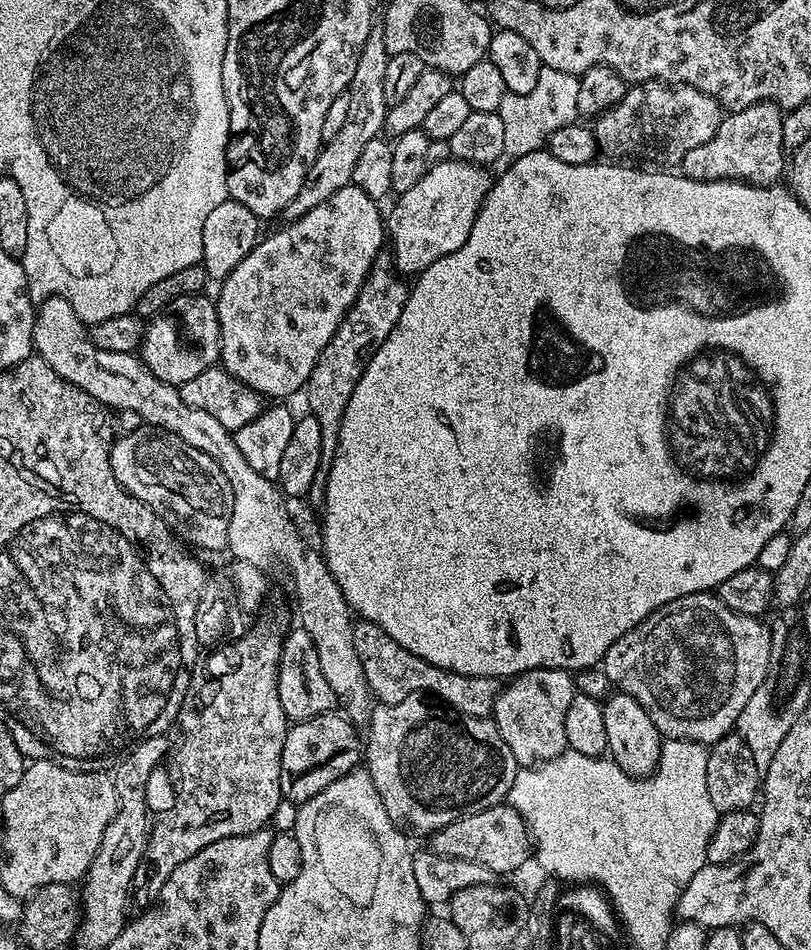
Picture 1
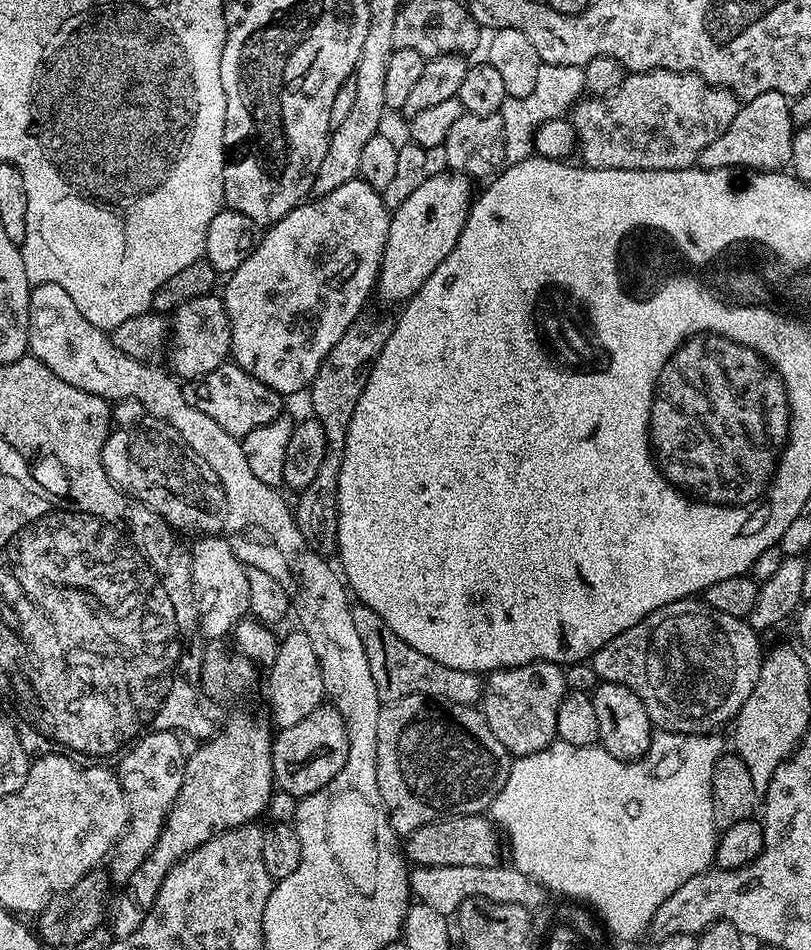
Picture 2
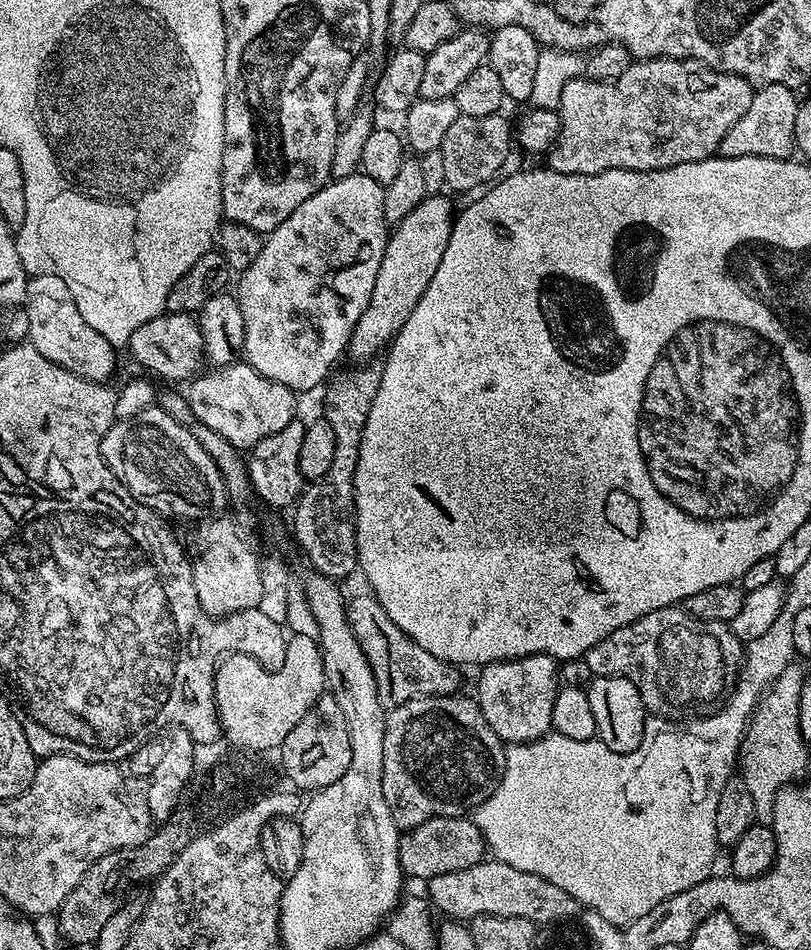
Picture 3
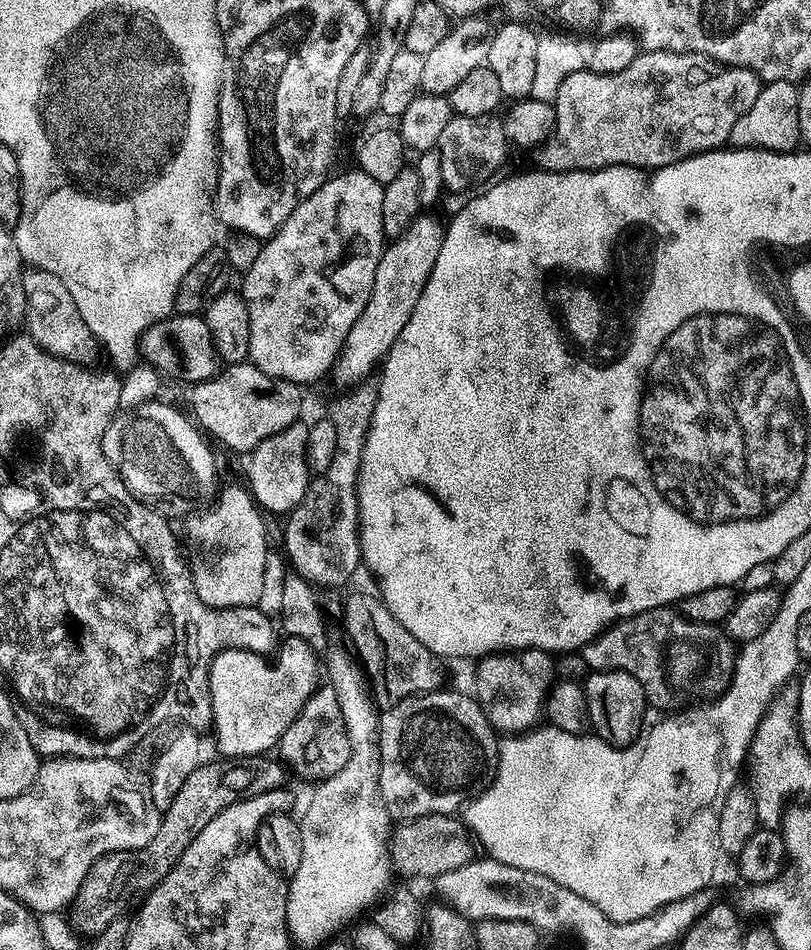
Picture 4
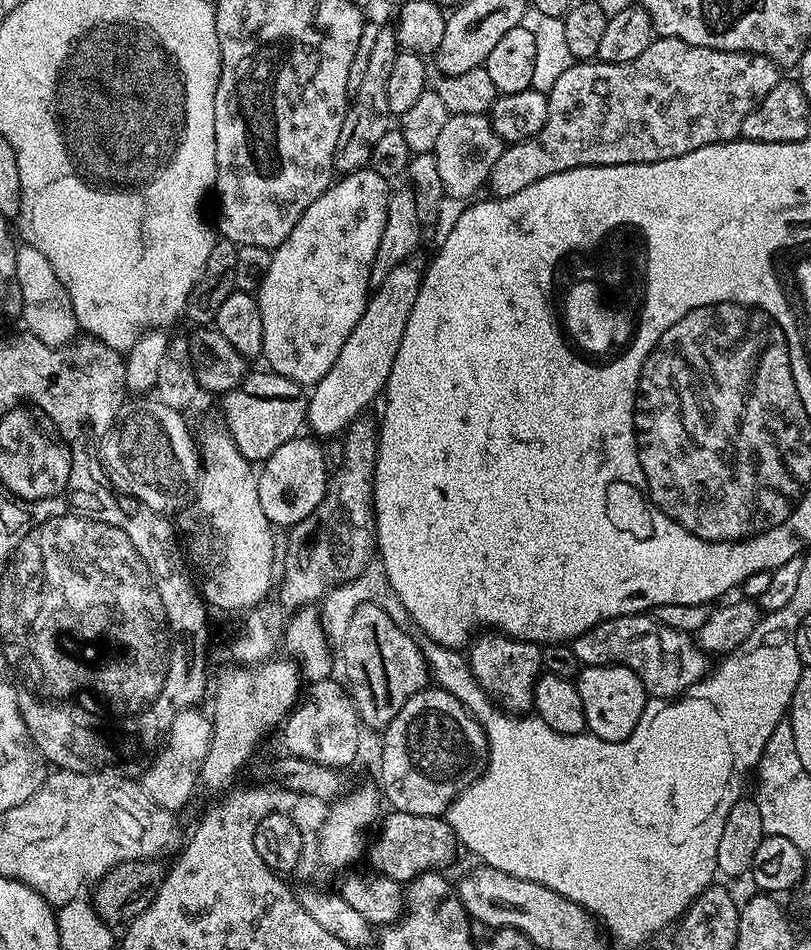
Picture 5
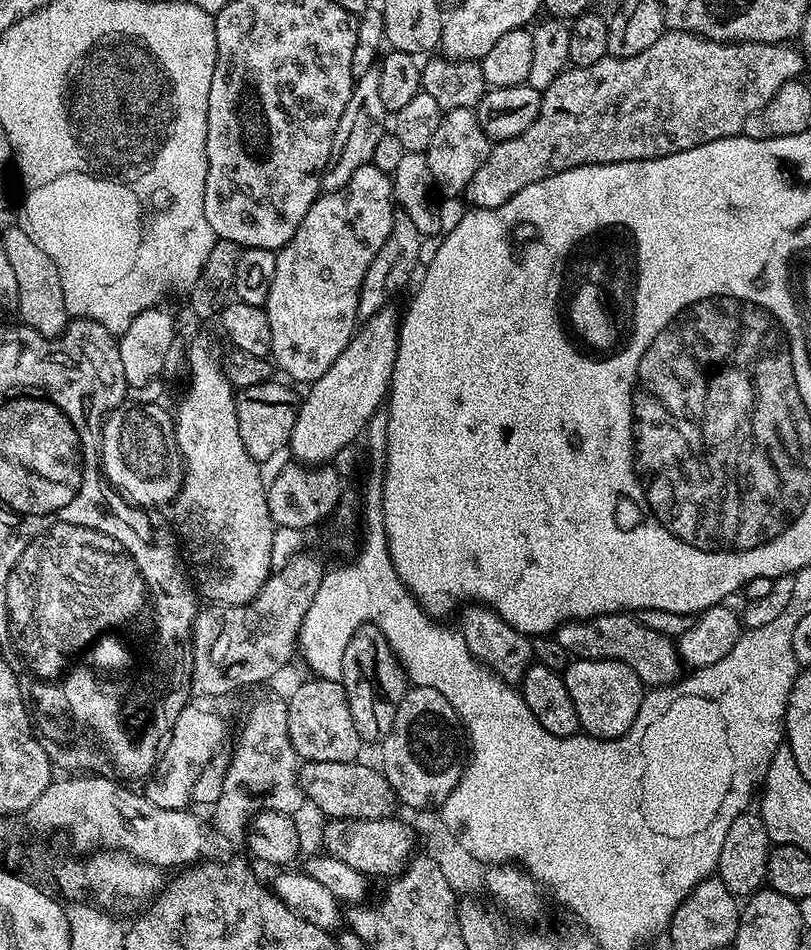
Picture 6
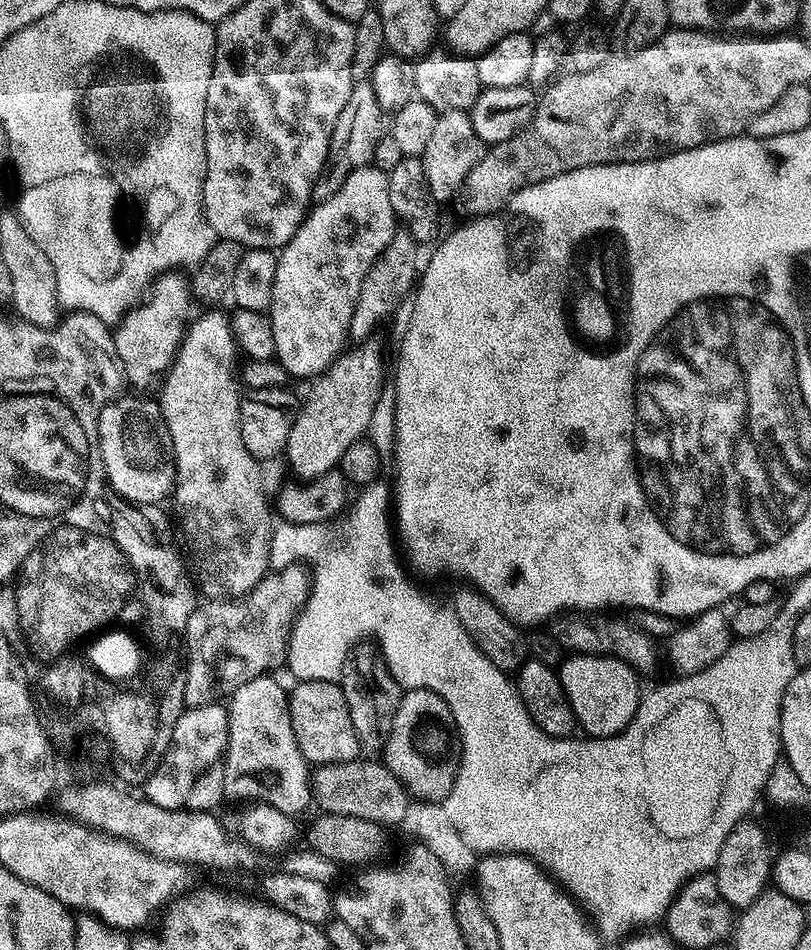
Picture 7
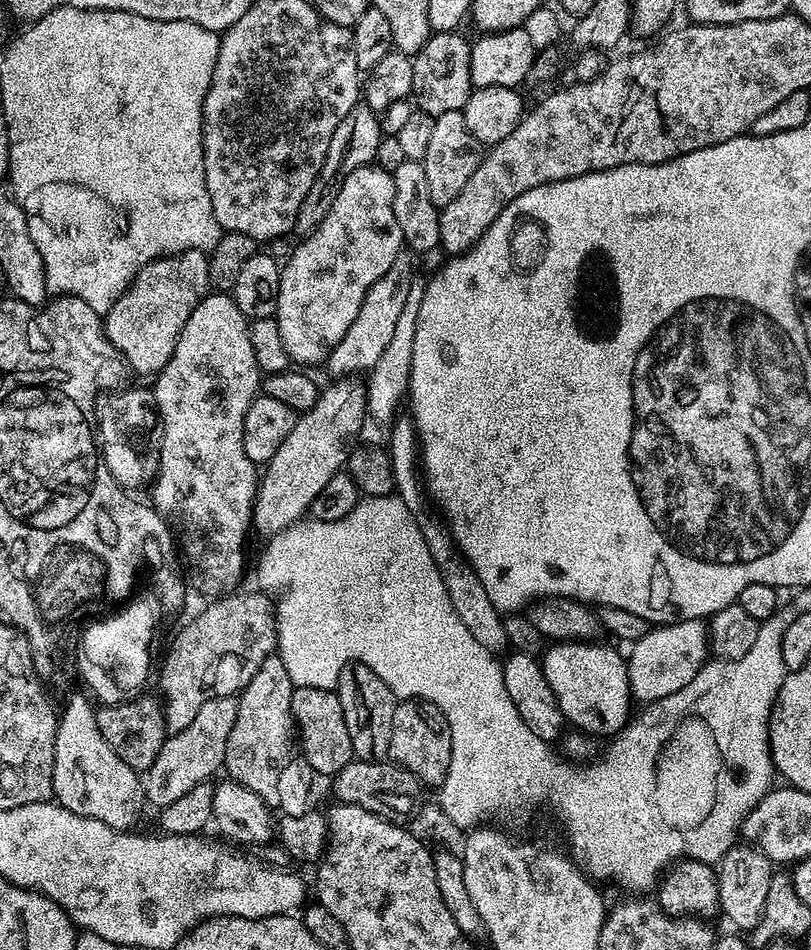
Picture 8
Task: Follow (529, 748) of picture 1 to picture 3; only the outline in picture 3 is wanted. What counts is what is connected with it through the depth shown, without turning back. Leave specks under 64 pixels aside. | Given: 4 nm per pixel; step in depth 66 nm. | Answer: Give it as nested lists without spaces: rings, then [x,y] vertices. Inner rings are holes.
[[[534,654],[520,656],[517,660],[495,660],[492,664],[483,665],[479,672],[474,699],[480,705],[486,722],[490,722],[490,730],[494,730],[501,740],[509,745],[529,744],[531,740],[540,740],[552,732],[554,698],[558,691],[558,664],[553,657]]]

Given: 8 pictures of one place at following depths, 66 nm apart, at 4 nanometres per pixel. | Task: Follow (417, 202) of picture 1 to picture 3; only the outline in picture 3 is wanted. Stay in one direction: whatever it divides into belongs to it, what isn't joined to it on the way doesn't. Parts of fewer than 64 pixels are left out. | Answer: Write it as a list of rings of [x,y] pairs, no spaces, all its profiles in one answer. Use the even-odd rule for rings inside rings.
[[[429,194],[421,204],[414,206],[414,210],[410,210],[410,214],[406,214],[400,224],[391,229],[388,245],[382,254],[382,266],[378,266],[378,282],[374,282],[374,294],[370,294],[370,302],[366,302],[362,318],[358,318],[350,334],[346,349],[349,357],[352,355],[356,360],[368,360],[375,352],[383,353],[402,330],[402,326],[406,326],[406,318],[410,318],[414,306],[418,306],[422,294],[426,294],[426,286],[430,286],[430,278],[434,278],[438,262],[442,262],[442,254],[446,254],[446,246],[452,237],[453,219],[452,204],[444,194]]]

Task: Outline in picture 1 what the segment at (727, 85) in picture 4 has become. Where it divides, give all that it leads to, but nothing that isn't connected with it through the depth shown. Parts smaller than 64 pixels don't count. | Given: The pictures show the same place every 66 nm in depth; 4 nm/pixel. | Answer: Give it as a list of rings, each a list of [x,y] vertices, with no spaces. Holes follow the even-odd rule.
[[[648,80],[644,84],[634,84],[620,101],[612,108],[607,109],[594,120],[594,131],[596,133],[596,146],[605,157],[620,158],[616,156],[637,156],[640,160],[653,160],[656,166],[672,166],[668,164],[683,165],[686,154],[702,142],[710,142],[718,130],[722,119],[720,103],[708,94],[702,94],[689,84],[677,84],[675,86],[667,82]]]

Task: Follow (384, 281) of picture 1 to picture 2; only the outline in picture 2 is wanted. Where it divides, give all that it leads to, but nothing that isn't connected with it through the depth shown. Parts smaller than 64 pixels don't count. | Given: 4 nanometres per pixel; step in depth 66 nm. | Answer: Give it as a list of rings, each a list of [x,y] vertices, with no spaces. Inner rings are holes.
[[[357,320],[349,326],[344,337],[334,346],[334,350],[330,350],[310,385],[310,412],[325,427],[328,452],[317,477],[299,493],[300,501],[295,501],[294,515],[309,544],[324,554],[335,553],[338,548],[338,474],[340,461],[344,457],[344,439],[348,433],[348,423],[354,418],[354,410],[368,382],[366,369],[379,356],[392,330],[393,325],[384,320]]]

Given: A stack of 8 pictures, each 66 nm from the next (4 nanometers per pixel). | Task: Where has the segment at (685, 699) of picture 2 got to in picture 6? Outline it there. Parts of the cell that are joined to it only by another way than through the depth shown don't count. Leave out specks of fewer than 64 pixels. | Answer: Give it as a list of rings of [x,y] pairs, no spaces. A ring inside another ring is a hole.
[[[610,612],[607,616],[592,616],[589,620],[569,620],[563,625],[559,639],[569,657],[577,660],[617,660],[630,666],[630,670],[634,670],[646,686],[675,684],[682,676],[682,661],[673,637],[642,626],[639,619],[628,614]]]

